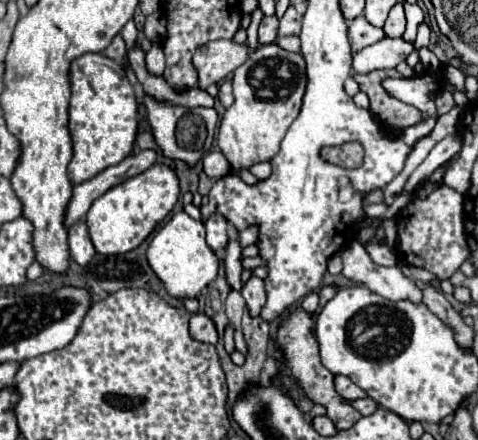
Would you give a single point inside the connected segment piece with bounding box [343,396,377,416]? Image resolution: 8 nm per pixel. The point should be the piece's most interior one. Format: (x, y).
(366, 406)

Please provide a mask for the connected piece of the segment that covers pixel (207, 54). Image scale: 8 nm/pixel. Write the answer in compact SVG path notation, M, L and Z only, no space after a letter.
M217 40L201 46L193 54L193 66L197 70L197 86L205 90L209 84L219 84L235 68L249 58L247 44L235 44L233 40Z

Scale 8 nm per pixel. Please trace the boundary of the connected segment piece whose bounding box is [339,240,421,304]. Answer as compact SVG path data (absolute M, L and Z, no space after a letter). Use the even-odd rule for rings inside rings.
M357 240L349 242L341 252L343 260L343 276L355 282L365 284L369 290L375 294L399 302L399 300L409 300L413 304L421 302L421 288L401 272L399 266L377 266L363 244Z

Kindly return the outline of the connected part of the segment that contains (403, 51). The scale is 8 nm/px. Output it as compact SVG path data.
M383 38L353 54L353 72L369 74L381 68L395 68L407 58L409 52L413 52L413 44L405 42L403 38Z

